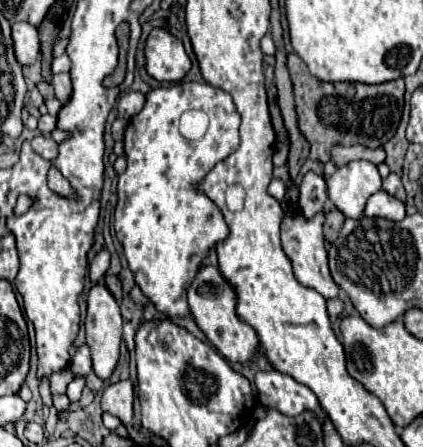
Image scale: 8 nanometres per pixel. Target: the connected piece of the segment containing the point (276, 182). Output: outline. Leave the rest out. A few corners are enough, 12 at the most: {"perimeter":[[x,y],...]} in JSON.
{"perimeter":[[279,178],[269,184],[269,194],[281,202],[287,184]]}

